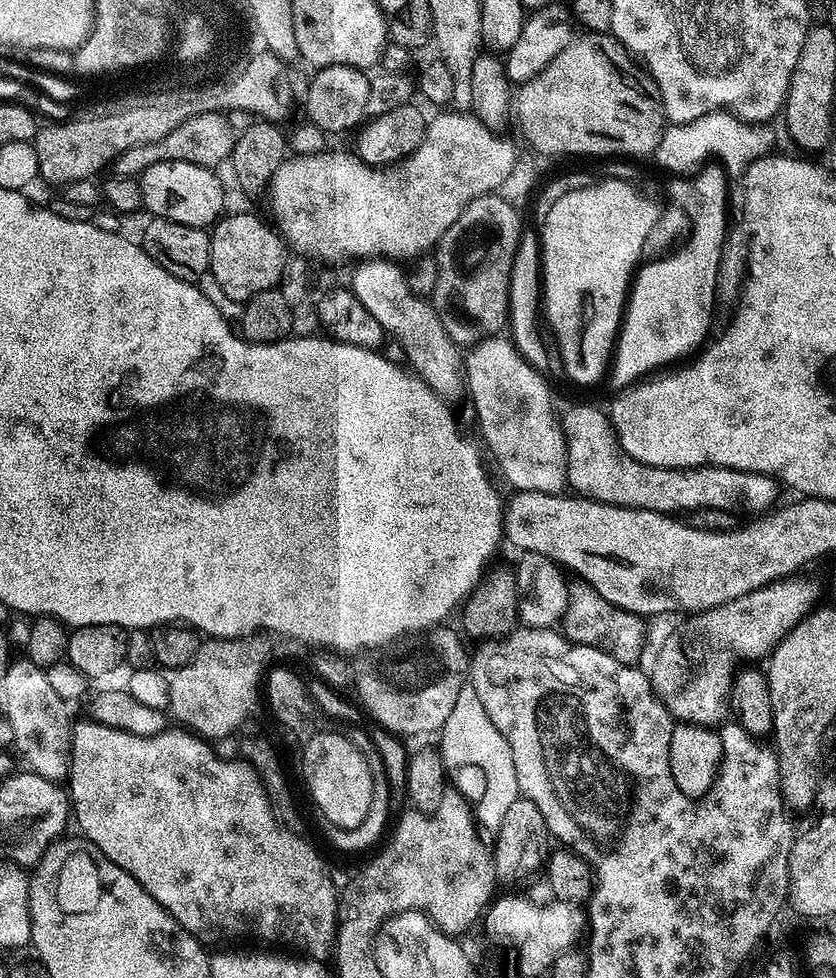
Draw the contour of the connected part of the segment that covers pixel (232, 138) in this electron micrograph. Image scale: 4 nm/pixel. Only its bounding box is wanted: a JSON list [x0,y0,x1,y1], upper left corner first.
[114,112,237,178]

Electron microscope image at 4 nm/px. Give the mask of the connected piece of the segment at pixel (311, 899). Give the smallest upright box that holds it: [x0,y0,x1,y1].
[66,718,338,962]

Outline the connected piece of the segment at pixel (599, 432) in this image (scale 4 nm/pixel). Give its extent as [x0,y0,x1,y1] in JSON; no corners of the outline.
[562,404,777,514]

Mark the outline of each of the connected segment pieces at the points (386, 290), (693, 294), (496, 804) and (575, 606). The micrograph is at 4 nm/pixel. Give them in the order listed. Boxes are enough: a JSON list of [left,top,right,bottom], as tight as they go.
[[350,258,462,386],[610,163,730,390],[438,684,520,832],[562,582,645,665]]

